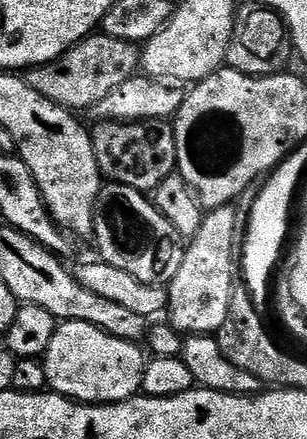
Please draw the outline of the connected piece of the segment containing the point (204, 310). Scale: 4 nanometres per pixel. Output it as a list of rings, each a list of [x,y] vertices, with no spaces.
[[[223,204],[221,208],[205,211],[202,226],[187,241],[182,266],[178,266],[178,274],[174,274],[174,278],[166,285],[168,292],[166,320],[181,334],[216,334],[219,333],[222,322],[226,322],[226,310],[230,310],[232,278],[238,268],[238,236],[236,240],[234,209],[232,204]]]

